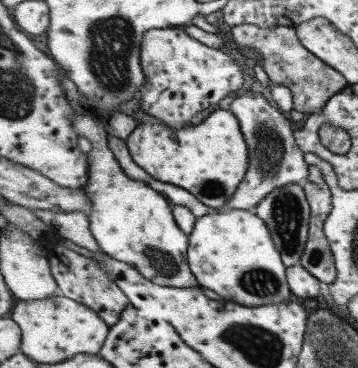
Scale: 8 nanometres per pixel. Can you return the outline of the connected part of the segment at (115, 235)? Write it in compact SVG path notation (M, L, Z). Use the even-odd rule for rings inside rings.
M74 111L73 127L76 128L77 135L87 137L93 142L93 149L89 153L89 181L83 188L84 192L93 201L93 213L89 214L91 220L91 231L102 251L110 254L111 257L122 262L127 262L130 266L136 267L147 279L162 286L174 288L186 288L201 286L196 275L192 272L188 262L188 247L190 236L182 229L175 218L173 209L169 205L166 196L163 196L155 188L151 187L148 181L131 179L122 168L120 161L111 151L108 141L110 136L127 140L133 131L139 127L140 122L129 115L117 111L109 118L107 125L101 123L93 115L79 115Z

